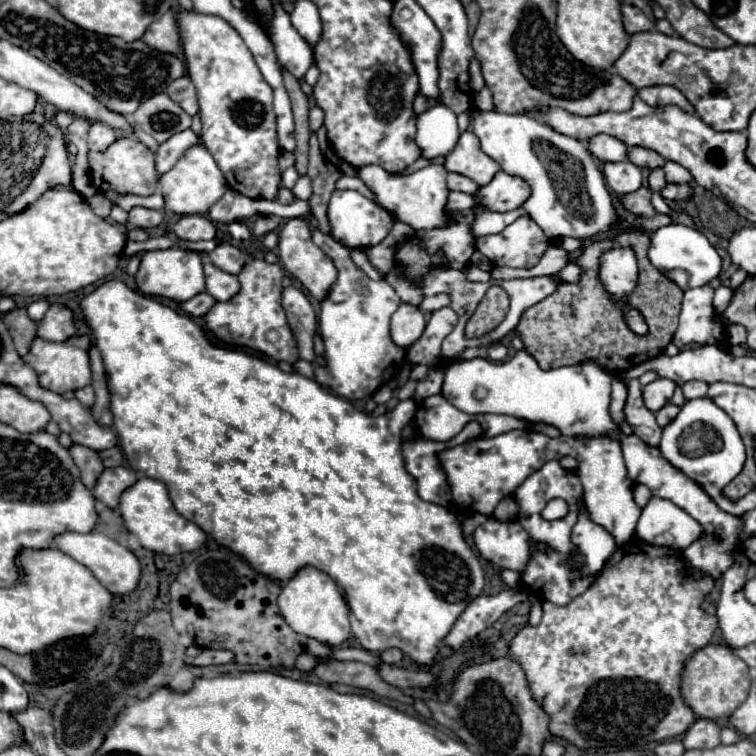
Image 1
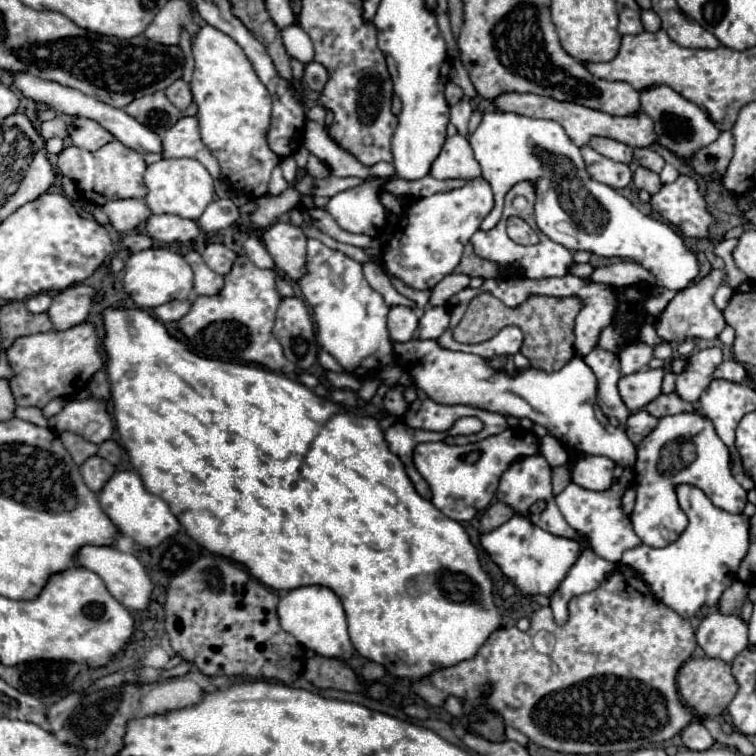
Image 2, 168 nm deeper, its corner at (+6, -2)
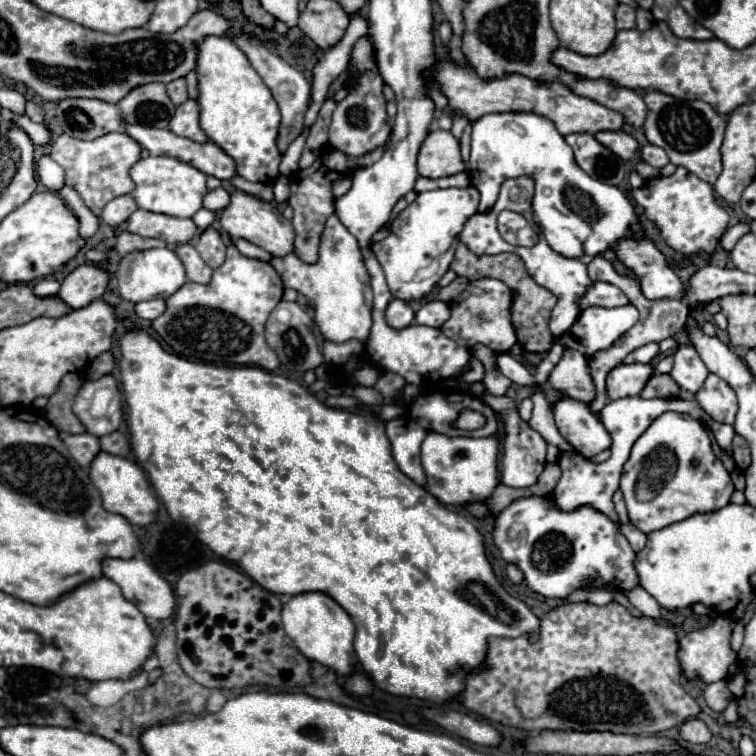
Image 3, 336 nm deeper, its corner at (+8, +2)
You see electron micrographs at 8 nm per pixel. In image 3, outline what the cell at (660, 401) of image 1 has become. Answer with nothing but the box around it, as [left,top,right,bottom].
[607,363,653,399]

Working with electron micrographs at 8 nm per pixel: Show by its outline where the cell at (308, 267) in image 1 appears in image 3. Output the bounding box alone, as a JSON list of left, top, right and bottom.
[219,191,295,257]

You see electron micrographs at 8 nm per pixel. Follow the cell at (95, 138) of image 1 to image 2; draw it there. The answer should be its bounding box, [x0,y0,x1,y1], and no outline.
[69,117,113,151]

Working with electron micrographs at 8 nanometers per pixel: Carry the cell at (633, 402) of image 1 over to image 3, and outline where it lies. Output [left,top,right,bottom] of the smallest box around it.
[549,349,595,403]

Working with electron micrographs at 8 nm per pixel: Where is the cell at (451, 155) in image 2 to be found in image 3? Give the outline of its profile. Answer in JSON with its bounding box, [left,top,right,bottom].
[417,129,467,179]

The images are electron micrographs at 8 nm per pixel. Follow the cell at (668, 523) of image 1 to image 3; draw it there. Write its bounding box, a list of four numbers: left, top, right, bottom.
[621,413,735,533]

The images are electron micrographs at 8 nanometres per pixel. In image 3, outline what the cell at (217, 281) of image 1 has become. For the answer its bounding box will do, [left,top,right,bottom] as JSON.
[175,243,213,285]

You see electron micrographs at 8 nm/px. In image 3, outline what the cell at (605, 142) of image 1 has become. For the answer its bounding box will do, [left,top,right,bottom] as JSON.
[595,131,639,161]

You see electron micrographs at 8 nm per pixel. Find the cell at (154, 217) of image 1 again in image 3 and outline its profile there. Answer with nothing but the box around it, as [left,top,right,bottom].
[101,195,137,227]

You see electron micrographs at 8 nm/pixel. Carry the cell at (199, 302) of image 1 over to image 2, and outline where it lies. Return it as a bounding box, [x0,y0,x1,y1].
[155,301,189,323]

